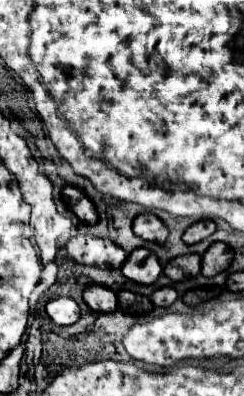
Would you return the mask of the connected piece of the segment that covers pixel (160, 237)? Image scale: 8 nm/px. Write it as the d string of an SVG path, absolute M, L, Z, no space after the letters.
M140 214L134 224L132 224L134 234L138 234L140 238L148 240L148 242L156 242L156 244L164 244L168 238L168 228L164 226L164 222L160 218L156 218L154 214Z

